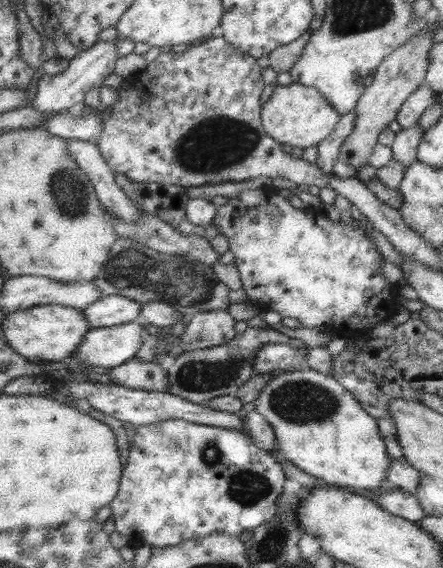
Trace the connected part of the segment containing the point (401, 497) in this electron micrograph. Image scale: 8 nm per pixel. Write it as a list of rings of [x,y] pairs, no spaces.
[[[396,490],[380,494],[375,498],[375,503],[379,507],[389,511],[389,513],[408,521],[416,522],[427,515],[423,511],[423,508],[421,508],[419,499],[410,491]]]

